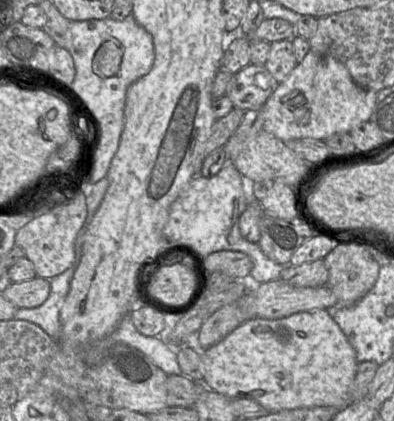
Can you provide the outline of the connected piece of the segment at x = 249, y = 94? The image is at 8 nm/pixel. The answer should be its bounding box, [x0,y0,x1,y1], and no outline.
[226,63,278,109]

